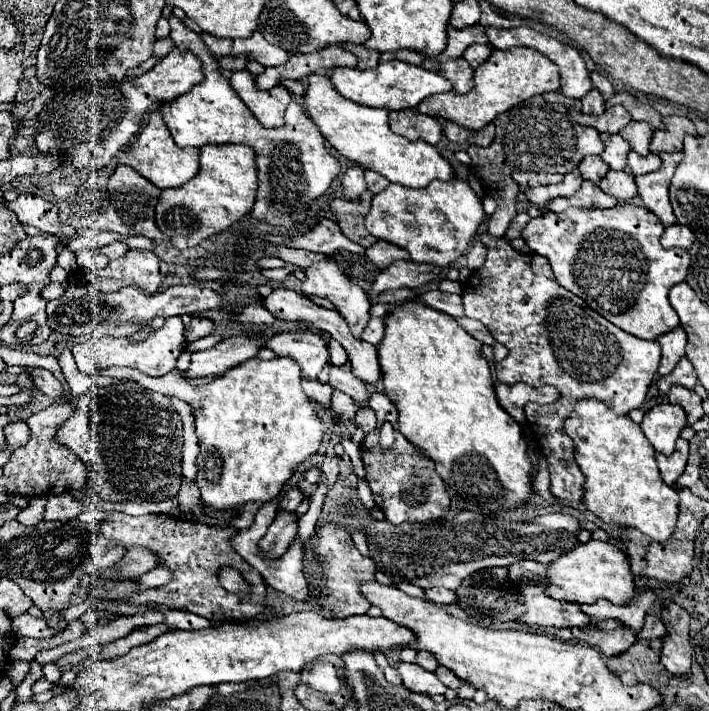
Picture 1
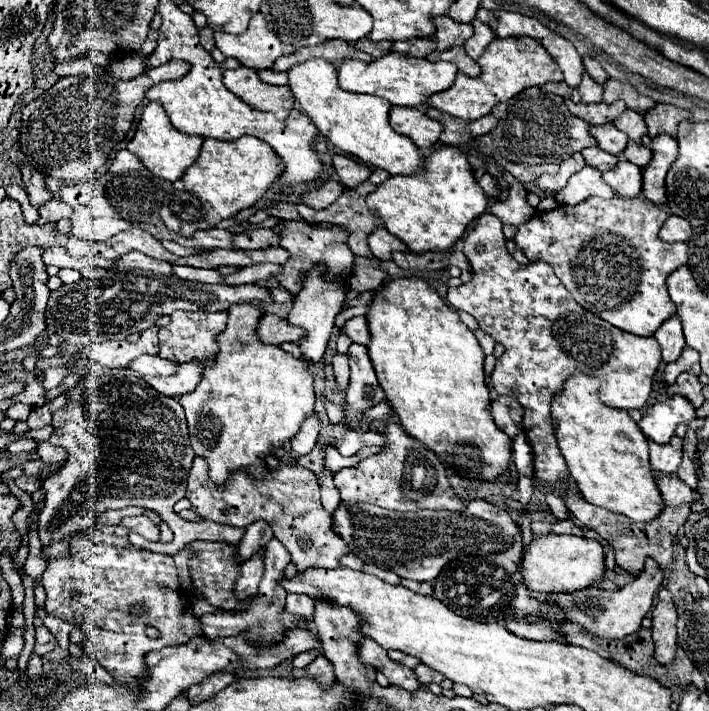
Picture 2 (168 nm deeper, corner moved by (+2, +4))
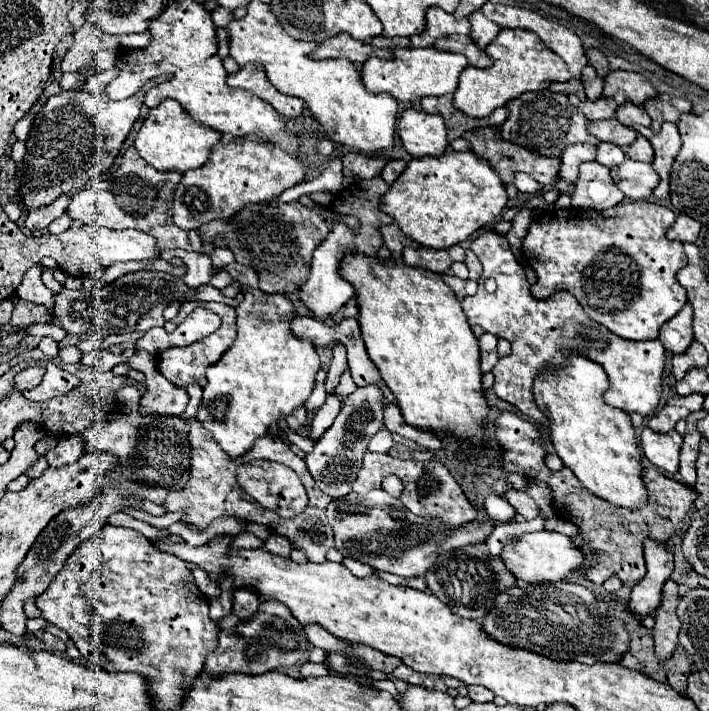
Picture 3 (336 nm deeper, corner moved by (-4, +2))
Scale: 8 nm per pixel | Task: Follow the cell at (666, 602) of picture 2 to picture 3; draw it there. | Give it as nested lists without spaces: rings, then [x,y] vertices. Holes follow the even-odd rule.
[[[667,580],[663,586],[661,606],[655,610],[655,654],[659,660],[669,660],[677,648],[677,634],[681,628],[681,622],[675,614],[679,604],[679,592],[677,584],[673,580]]]

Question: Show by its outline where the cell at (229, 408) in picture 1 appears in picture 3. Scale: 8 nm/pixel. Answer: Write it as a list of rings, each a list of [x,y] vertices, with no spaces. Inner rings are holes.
[[[239,276],[243,280],[243,302],[237,306],[237,338],[221,362],[207,370],[207,384],[203,388],[203,400],[197,410],[197,422],[213,436],[213,440],[231,458],[247,454],[257,438],[269,436],[269,426],[285,420],[293,410],[301,408],[315,388],[315,376],[321,368],[319,354],[309,340],[297,340],[289,334],[289,320],[295,316],[295,308],[287,302],[285,294],[265,294],[257,286],[257,276]]]

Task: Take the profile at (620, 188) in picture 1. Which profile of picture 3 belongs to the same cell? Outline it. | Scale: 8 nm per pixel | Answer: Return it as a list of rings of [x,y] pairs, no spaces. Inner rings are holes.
[[[629,158],[611,170],[611,178],[629,200],[645,200],[659,182],[651,164],[635,162]]]

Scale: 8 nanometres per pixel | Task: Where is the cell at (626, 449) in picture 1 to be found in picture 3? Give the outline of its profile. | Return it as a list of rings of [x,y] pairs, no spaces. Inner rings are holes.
[[[571,356],[569,364],[555,370],[555,372],[543,372],[535,380],[535,402],[545,412],[545,416],[551,422],[551,442],[557,452],[557,456],[563,460],[567,468],[573,470],[573,474],[579,478],[579,482],[597,498],[607,500],[615,506],[627,508],[627,510],[639,510],[641,506],[647,506],[649,492],[643,484],[641,472],[643,472],[643,458],[641,448],[637,444],[635,428],[631,424],[631,418],[627,412],[613,408],[603,402],[603,394],[607,390],[607,374],[597,366],[595,362],[589,362],[583,356]]]

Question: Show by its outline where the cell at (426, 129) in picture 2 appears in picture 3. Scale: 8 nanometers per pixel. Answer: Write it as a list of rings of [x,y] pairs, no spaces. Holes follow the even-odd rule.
[[[407,108],[397,122],[397,134],[405,150],[415,158],[441,156],[447,150],[447,128],[437,114]]]

